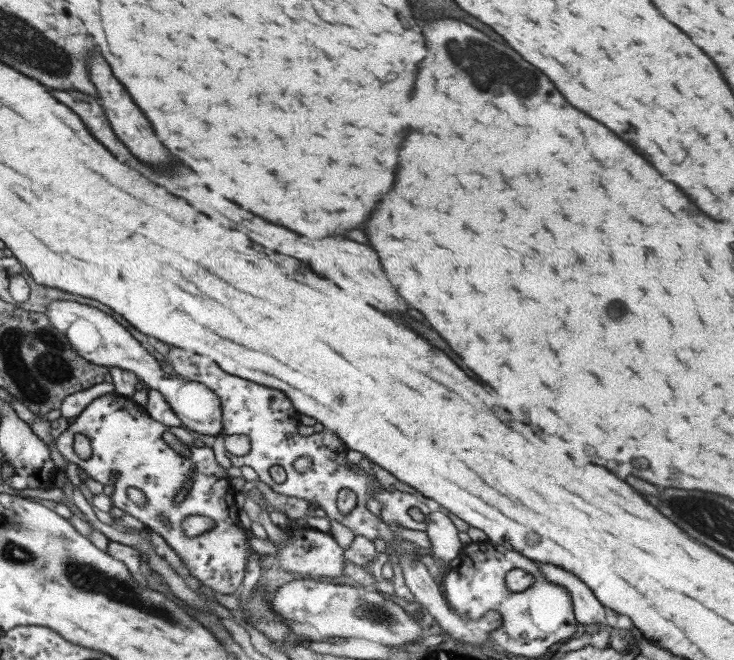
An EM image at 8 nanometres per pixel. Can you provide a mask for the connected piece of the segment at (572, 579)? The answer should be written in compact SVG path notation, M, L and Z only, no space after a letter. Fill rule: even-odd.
M533 562L533 564L539 566L539 572L545 576L545 580L567 588L567 594L569 594L571 606L573 606L573 618L577 624L589 626L589 624L607 622L605 608L589 592L589 586L583 584L573 572L567 572L565 568L559 568L555 564L543 564L543 562Z

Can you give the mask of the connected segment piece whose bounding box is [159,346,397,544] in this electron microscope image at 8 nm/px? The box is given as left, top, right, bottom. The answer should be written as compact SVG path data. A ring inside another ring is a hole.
M171 348L165 356L159 356L161 364L175 374L177 378L183 378L187 382L197 382L203 384L205 388L213 390L219 400L221 400L221 420L223 420L223 436L231 436L231 434L243 434L249 438L249 454L245 456L231 456L225 452L225 456L229 458L231 466L249 466L253 468L253 472L257 474L259 482L269 486L273 492L277 494L285 494L285 496L295 496L301 500L307 500L313 508L323 508L325 516L339 524L343 524L345 528L349 528L355 536L365 536L367 540L377 540L383 538L385 544L393 544L395 542L395 532L389 528L389 524L385 524L381 520L381 516L373 516L367 508L365 502L373 498L373 490L381 488L381 484L369 476L365 470L361 468L351 468L345 462L345 454L347 454L347 446L341 442L341 438L337 434L329 434L323 432L323 436L299 436L299 418L301 414L293 408L291 400L281 392L281 390L273 390L273 388L263 388L257 386L249 380L243 380L239 376L231 376L227 372L223 372L213 360L181 350L181 348ZM299 456L309 456L311 460L311 468L303 474L297 474L291 468L291 462ZM271 466L281 466L285 470L285 482L275 484L269 478L269 468ZM341 488L347 488L355 494L355 508L349 514L339 514L335 508L335 498L337 492Z

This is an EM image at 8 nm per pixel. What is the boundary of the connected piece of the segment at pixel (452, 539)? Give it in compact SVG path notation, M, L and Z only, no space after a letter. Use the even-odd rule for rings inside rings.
M431 512L425 528L429 542L431 542L431 556L433 560L443 560L455 564L461 552L461 544L457 540L457 530L449 522L449 518L441 512Z

